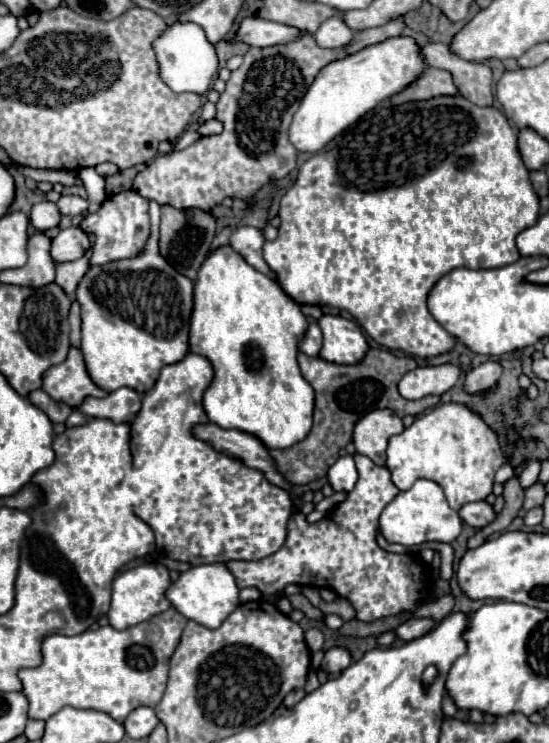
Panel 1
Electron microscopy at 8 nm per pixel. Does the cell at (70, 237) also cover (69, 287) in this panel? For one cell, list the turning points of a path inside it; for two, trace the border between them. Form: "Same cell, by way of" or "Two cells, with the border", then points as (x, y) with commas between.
Two cells, with the border (56, 263), (72, 262), (73, 260), (78, 260), (79, 258), (82, 258), (88, 251), (90, 251)

